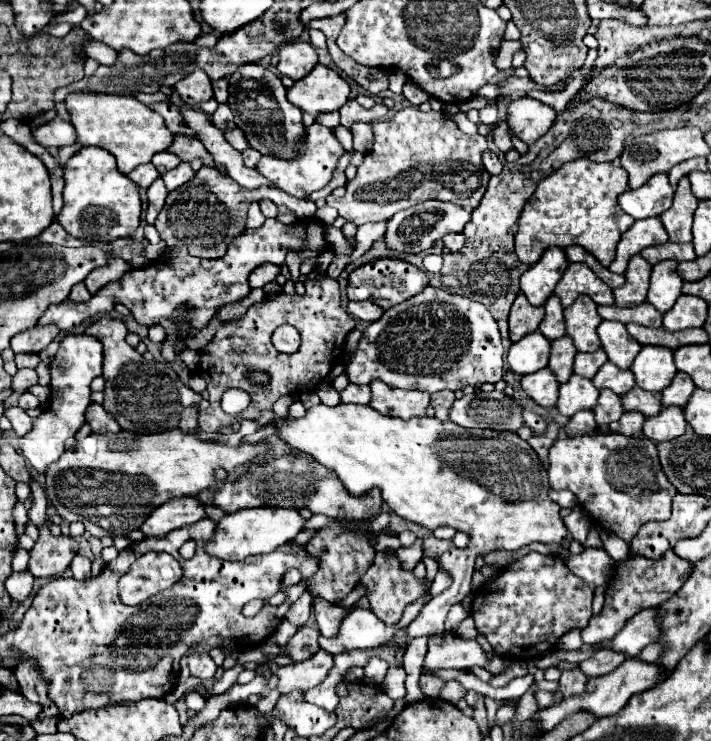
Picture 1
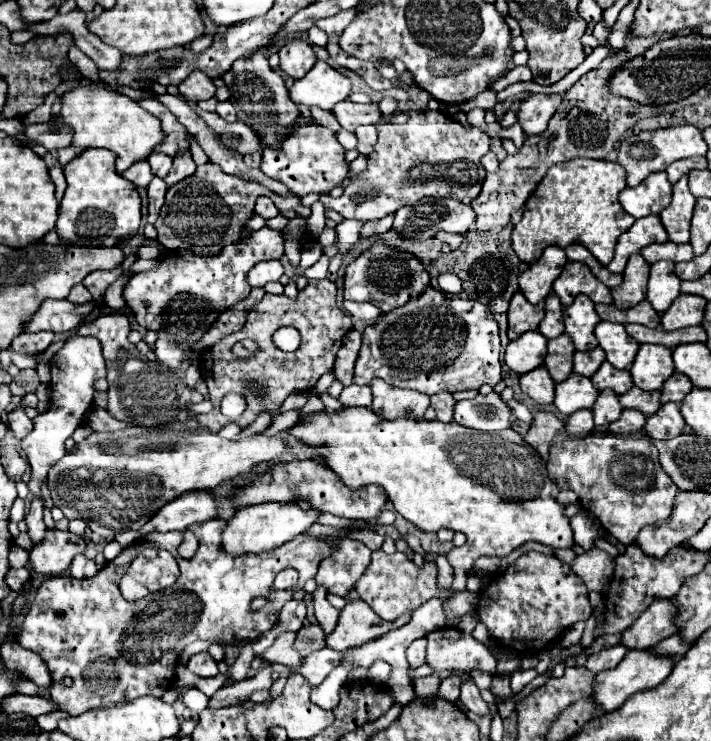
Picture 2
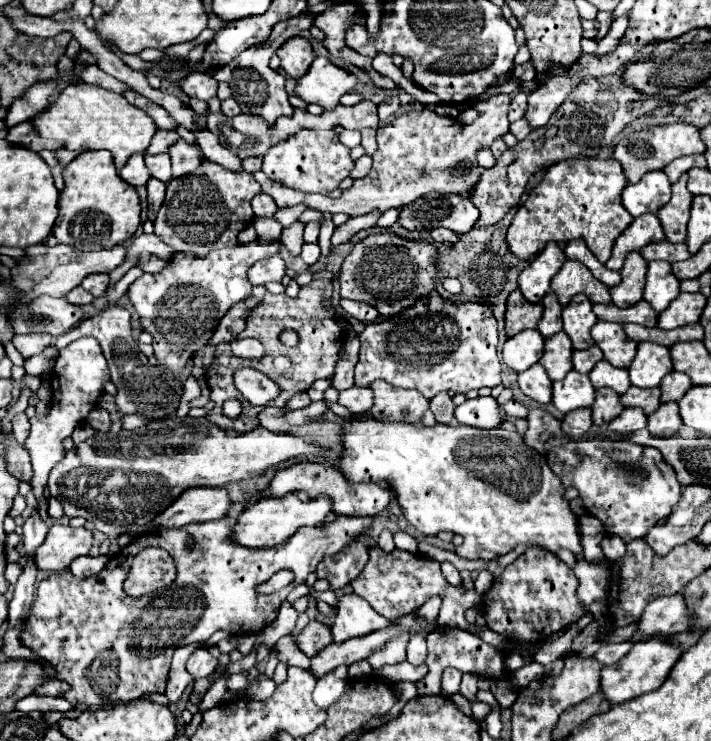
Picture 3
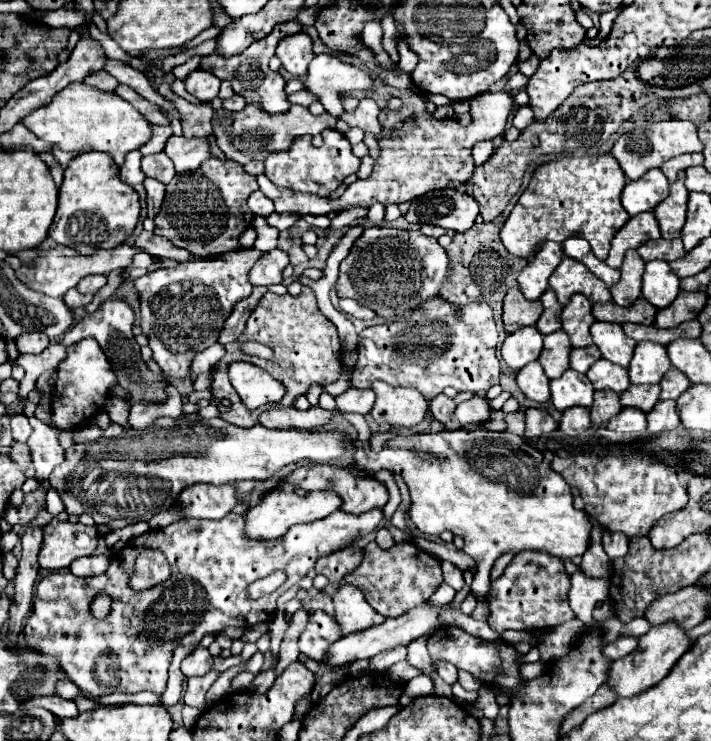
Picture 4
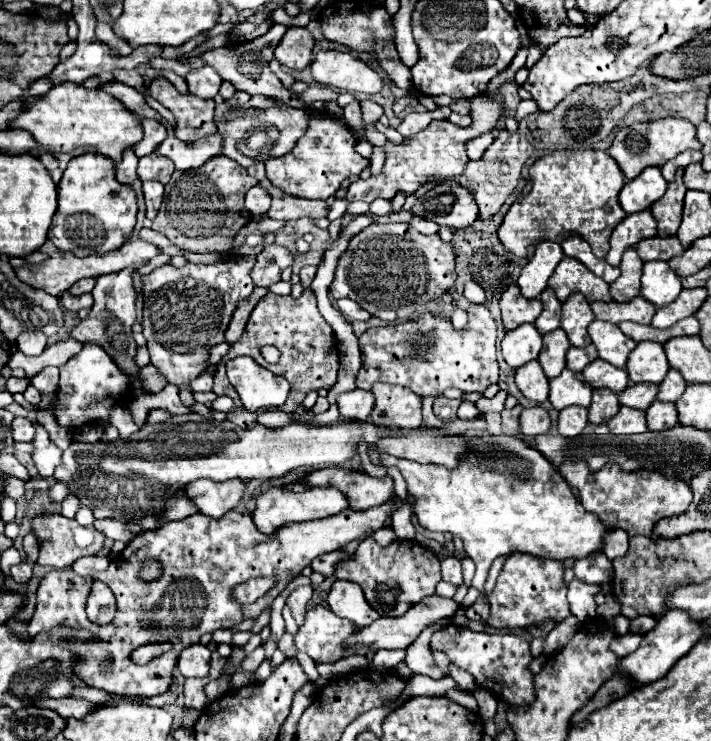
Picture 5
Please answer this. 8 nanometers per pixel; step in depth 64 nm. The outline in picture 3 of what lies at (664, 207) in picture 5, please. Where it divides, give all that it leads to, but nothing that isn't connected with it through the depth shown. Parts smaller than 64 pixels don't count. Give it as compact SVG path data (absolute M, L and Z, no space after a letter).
M682 174L676 184L672 184L672 198L666 206L658 210L658 218L662 222L666 240L670 242L684 242L686 238L686 222L690 218L690 204L692 204L692 194L686 188L688 176Z

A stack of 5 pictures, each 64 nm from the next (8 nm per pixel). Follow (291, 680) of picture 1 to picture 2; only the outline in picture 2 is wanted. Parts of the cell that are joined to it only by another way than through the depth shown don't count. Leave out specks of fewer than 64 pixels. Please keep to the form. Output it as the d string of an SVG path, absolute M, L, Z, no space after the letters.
M326 646L318 652L312 652L312 656L306 656L304 664L290 672L300 672L304 678L308 678L312 686L318 686L328 676L328 672L332 672L340 664L340 658L342 658L342 652L336 652Z

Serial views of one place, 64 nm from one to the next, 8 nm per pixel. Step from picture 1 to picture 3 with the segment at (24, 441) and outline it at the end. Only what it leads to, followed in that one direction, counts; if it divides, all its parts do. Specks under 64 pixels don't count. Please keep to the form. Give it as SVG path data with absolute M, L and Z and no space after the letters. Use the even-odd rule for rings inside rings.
M80 338L66 348L60 350L60 356L56 360L56 366L52 370L52 406L46 416L34 416L30 418L32 430L26 438L24 446L30 452L34 476L30 480L34 495L39 502L39 514L43 520L48 517L47 499L43 492L48 482L50 470L64 458L64 446L62 440L74 432L78 422L86 420L90 410L94 410L96 402L102 396L102 386L110 382L110 370L106 364L106 358L102 356L98 340L92 338ZM42 454L42 456L40 456Z

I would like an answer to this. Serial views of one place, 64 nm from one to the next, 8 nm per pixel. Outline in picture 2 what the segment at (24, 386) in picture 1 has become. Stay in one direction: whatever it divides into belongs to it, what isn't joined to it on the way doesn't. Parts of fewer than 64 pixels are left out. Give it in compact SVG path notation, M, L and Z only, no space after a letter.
M22 370L12 382L10 382L10 390L14 396L24 396L28 392L34 392L38 388L40 380L36 370Z

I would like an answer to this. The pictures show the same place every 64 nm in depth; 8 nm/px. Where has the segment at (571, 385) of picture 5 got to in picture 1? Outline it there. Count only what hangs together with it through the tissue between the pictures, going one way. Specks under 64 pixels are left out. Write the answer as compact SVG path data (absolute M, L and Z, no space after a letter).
M572 374L568 382L560 384L560 396L556 408L562 416L574 416L578 410L590 410L598 400L598 388L578 374Z

